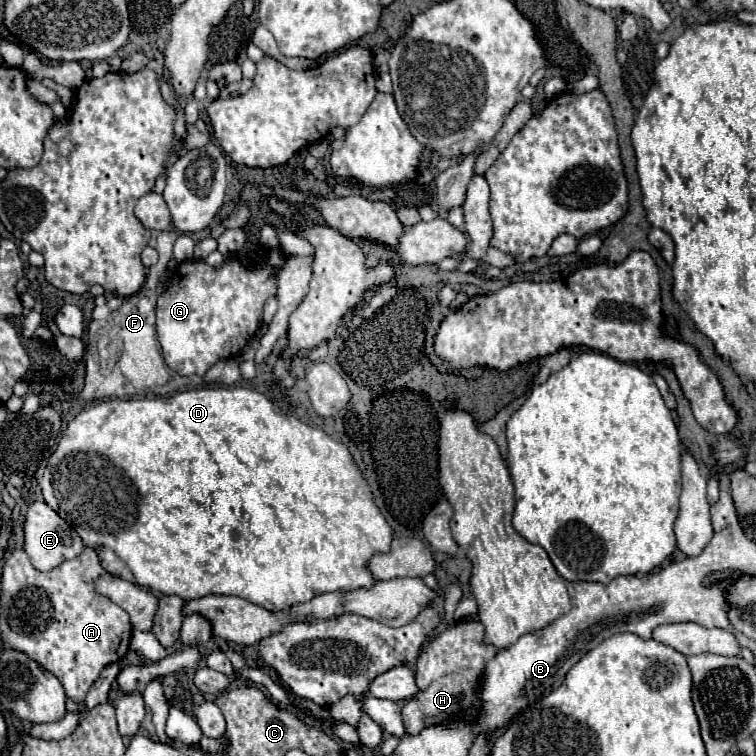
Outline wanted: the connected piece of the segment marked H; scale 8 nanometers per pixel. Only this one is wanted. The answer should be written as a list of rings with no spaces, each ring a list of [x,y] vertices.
[[[459,621],[447,627],[437,639],[421,649],[417,657],[415,681],[419,693],[405,701],[401,715],[407,735],[419,735],[423,729],[433,725],[447,725],[455,719],[467,723],[477,721],[479,709],[483,707],[479,699],[481,675],[491,657],[499,653],[499,647],[485,643],[485,627],[481,621]]]

